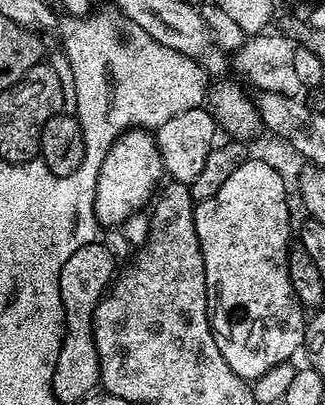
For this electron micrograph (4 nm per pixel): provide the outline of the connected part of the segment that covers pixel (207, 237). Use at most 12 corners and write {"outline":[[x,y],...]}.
{"outline":[[255,156],[195,208],[207,313],[254,380],[294,359],[287,182]]}

